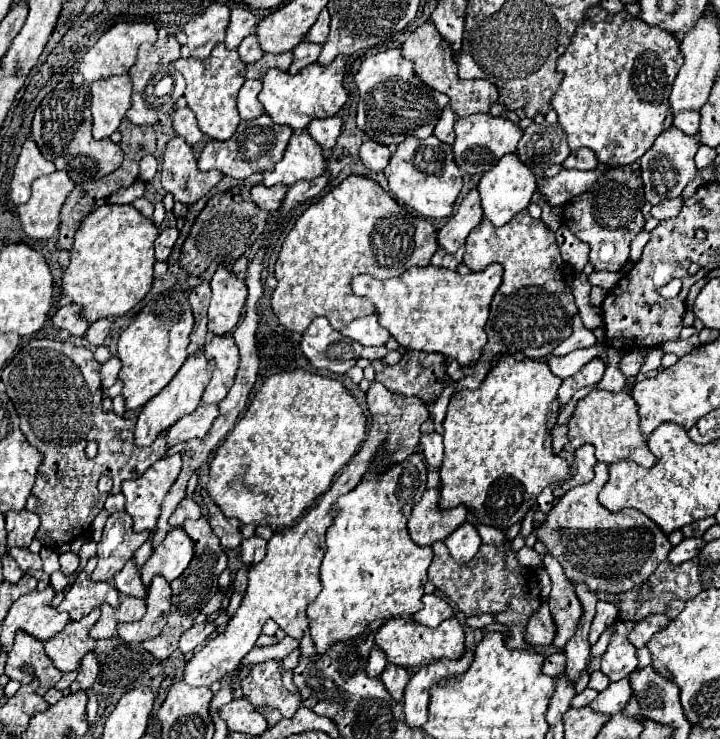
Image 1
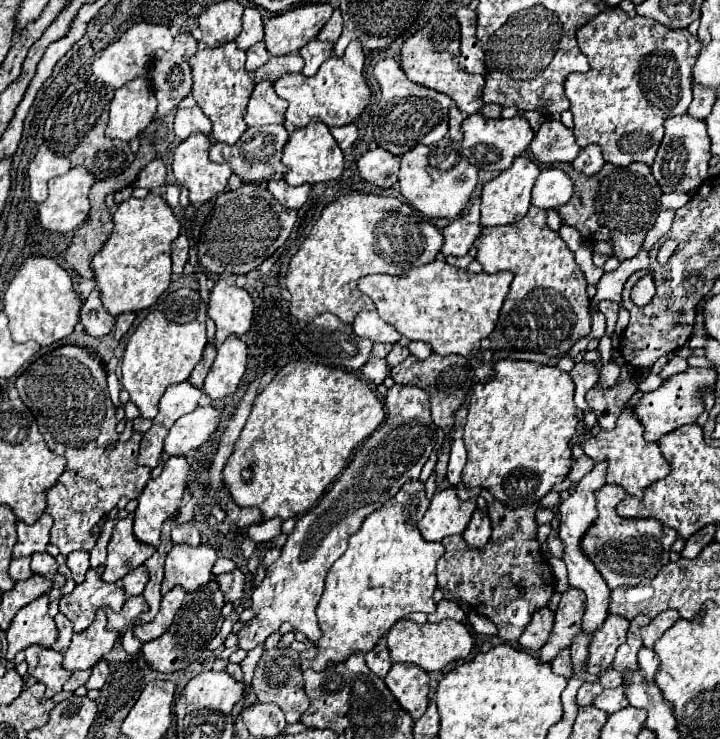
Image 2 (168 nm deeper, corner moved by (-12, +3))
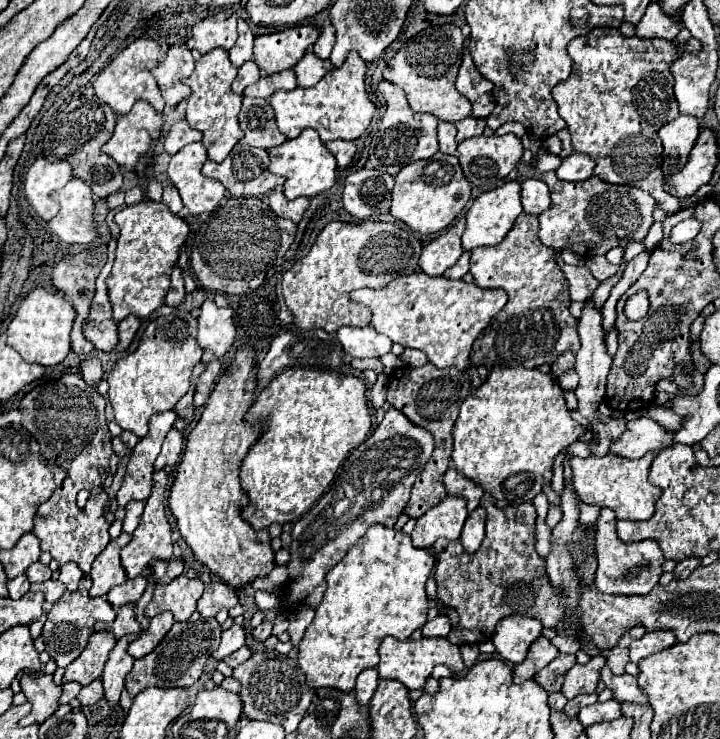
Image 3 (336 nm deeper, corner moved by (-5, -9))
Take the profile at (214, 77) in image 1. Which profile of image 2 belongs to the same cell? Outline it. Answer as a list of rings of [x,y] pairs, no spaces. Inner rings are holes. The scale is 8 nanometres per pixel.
[[[234,42],[222,44],[218,48],[204,48],[198,50],[190,60],[192,76],[194,76],[194,86],[192,86],[192,96],[196,104],[202,108],[202,112],[210,118],[214,130],[212,136],[216,142],[224,144],[234,144],[246,130],[244,124],[244,114],[248,106],[248,98],[254,90],[254,74],[248,74],[244,70],[246,62],[246,52],[238,50]]]

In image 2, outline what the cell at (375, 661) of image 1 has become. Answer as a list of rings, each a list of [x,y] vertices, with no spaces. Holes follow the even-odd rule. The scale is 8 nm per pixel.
[[[378,644],[372,652],[368,652],[368,654],[366,654],[366,664],[368,664],[368,668],[370,668],[378,678],[386,678],[388,670],[392,668],[392,662],[390,662],[386,644]]]

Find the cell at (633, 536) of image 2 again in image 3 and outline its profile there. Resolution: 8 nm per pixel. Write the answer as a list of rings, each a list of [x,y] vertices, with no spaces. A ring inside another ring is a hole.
[[[601,508],[597,520],[597,534],[595,534],[595,548],[597,548],[597,578],[595,588],[605,594],[649,594],[653,586],[659,582],[661,564],[665,556],[657,544],[657,540],[641,540],[637,544],[625,544],[617,538],[615,532],[615,512],[609,508]]]

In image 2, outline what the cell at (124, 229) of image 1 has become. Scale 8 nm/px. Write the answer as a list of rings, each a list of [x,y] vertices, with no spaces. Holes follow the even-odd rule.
[[[158,194],[146,198],[130,198],[114,212],[114,232],[104,244],[102,252],[94,256],[92,266],[96,272],[96,286],[102,292],[102,304],[112,314],[138,312],[152,306],[158,296],[168,288],[172,276],[170,244],[180,234],[180,220],[172,208]]]

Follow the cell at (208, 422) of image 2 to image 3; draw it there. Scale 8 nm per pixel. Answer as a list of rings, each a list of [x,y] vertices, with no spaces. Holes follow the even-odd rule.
[[[177,428],[169,430],[165,442],[163,442],[163,448],[161,448],[161,454],[157,456],[155,460],[155,470],[161,470],[161,468],[173,468],[179,458],[181,458],[181,452],[185,448],[185,440],[183,440],[183,432],[179,432]]]

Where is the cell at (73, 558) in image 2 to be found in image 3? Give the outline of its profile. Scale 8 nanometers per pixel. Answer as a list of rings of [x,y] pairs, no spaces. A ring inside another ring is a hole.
[[[69,562],[69,564],[61,566],[61,570],[59,570],[59,580],[67,586],[69,592],[77,590],[77,584],[79,584],[81,576],[83,576],[83,572],[79,570],[79,566],[75,562]]]

